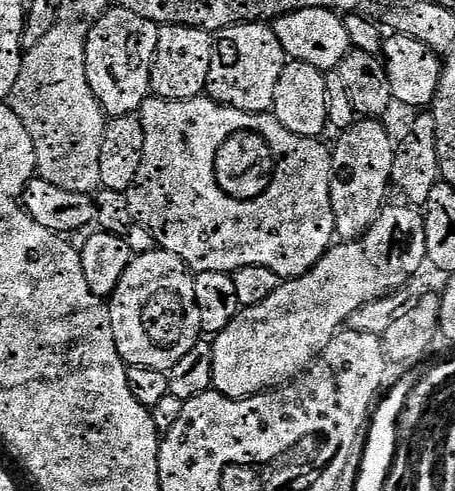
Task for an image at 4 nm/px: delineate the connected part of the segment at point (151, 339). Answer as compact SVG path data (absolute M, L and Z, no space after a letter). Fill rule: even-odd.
M154 251L140 256L138 253L127 263L127 269L109 297L107 313L124 364L167 372L187 351L192 351L195 332L191 329L191 320L193 324L197 309L193 276L188 266L173 253Z

